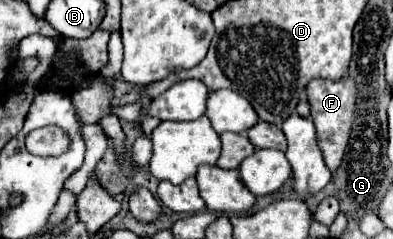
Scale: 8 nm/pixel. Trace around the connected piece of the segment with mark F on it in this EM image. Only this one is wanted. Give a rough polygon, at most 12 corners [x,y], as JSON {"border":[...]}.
{"border":[[316,79],[306,85],[310,115],[330,171],[352,133],[358,85]]}

